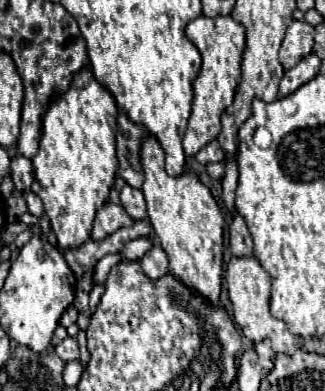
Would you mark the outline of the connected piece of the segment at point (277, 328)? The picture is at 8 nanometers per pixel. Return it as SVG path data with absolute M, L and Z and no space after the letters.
M231 257L225 271L225 281L229 289L229 299L233 303L233 319L241 327L243 335L251 339L253 343L261 339L273 341L273 351L281 353L293 353L297 349L297 337L287 331L287 325L269 313L269 291L271 291L271 277L261 267L261 263L255 257Z

